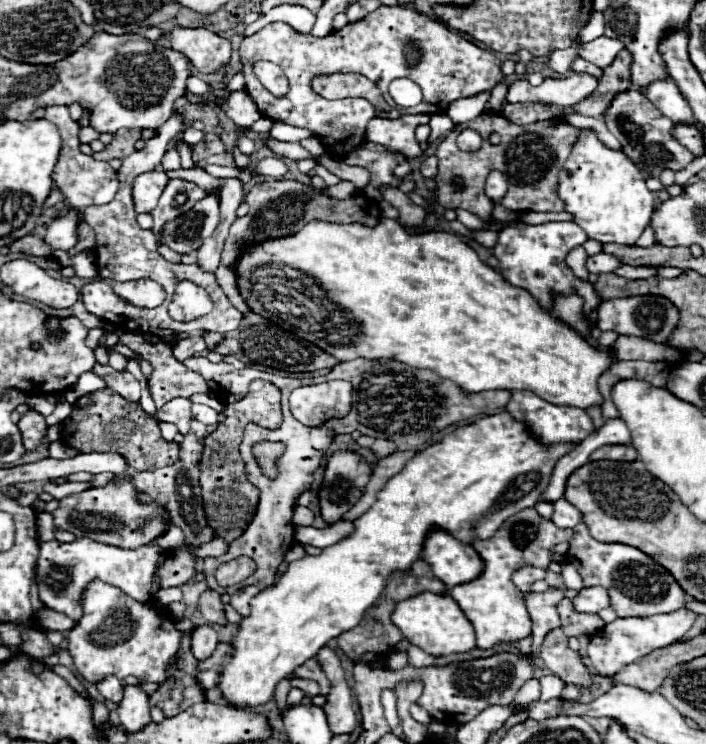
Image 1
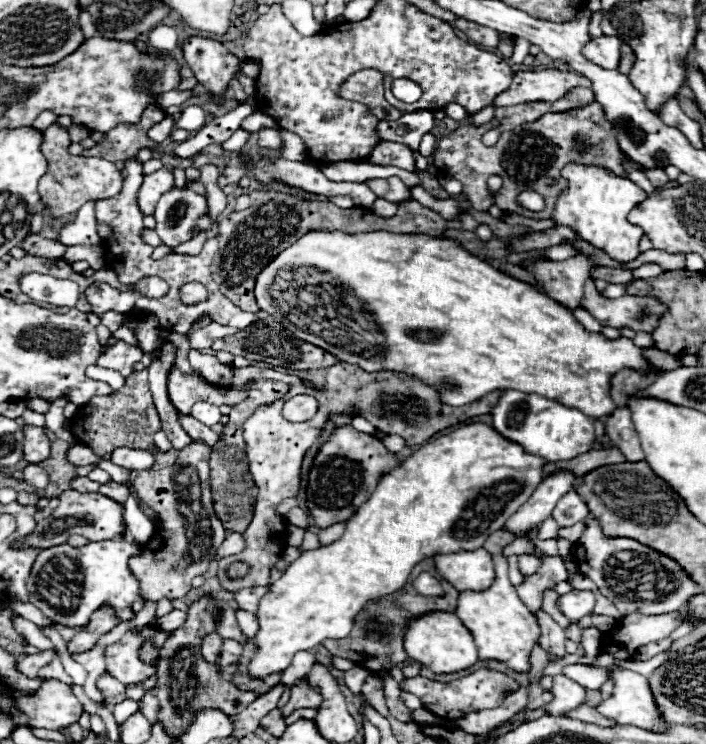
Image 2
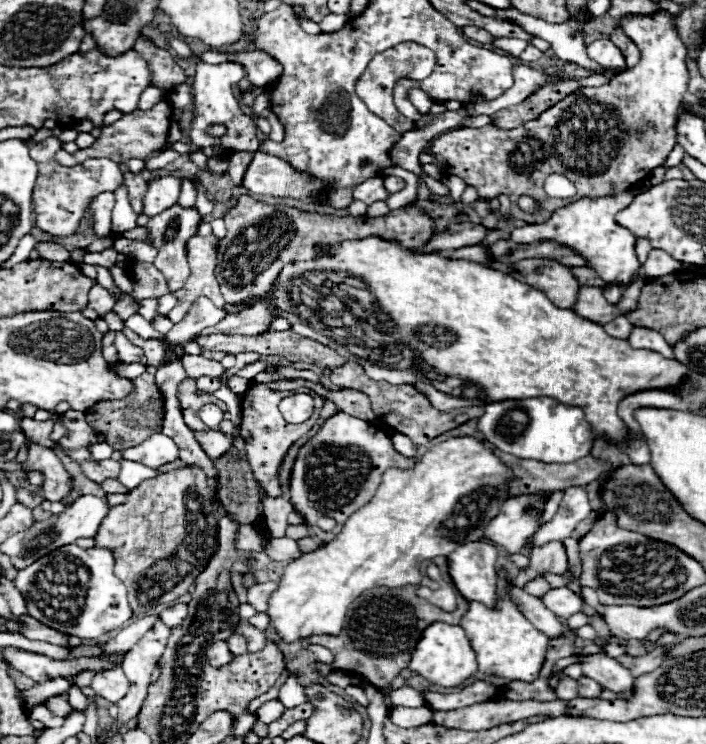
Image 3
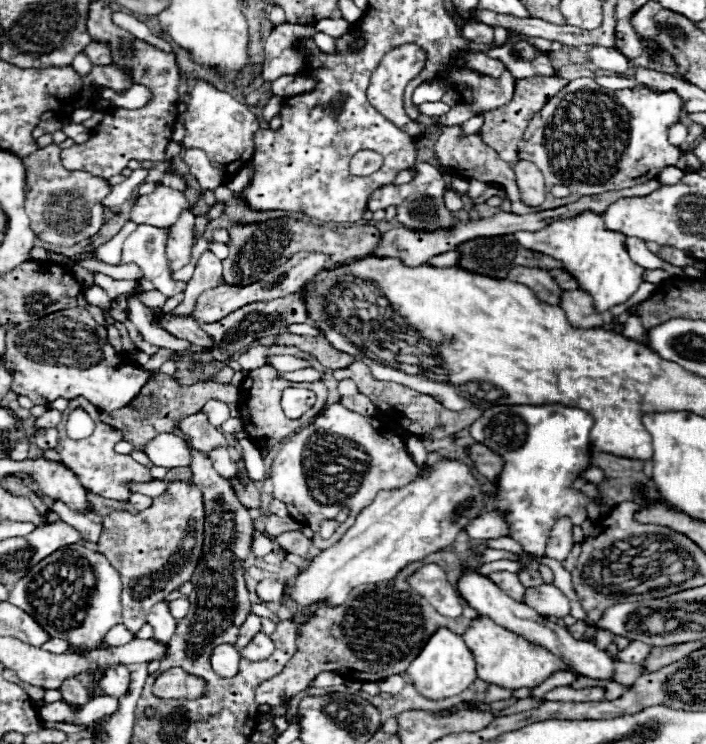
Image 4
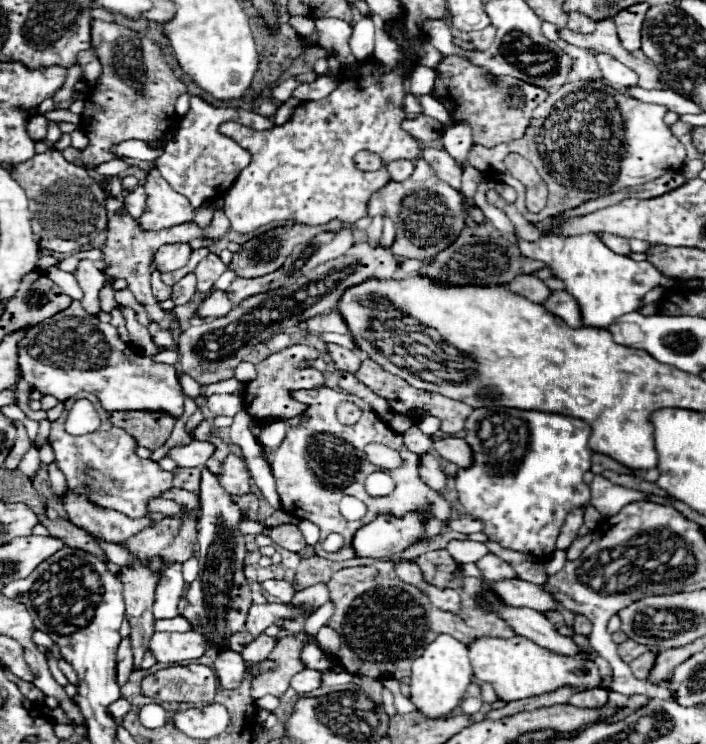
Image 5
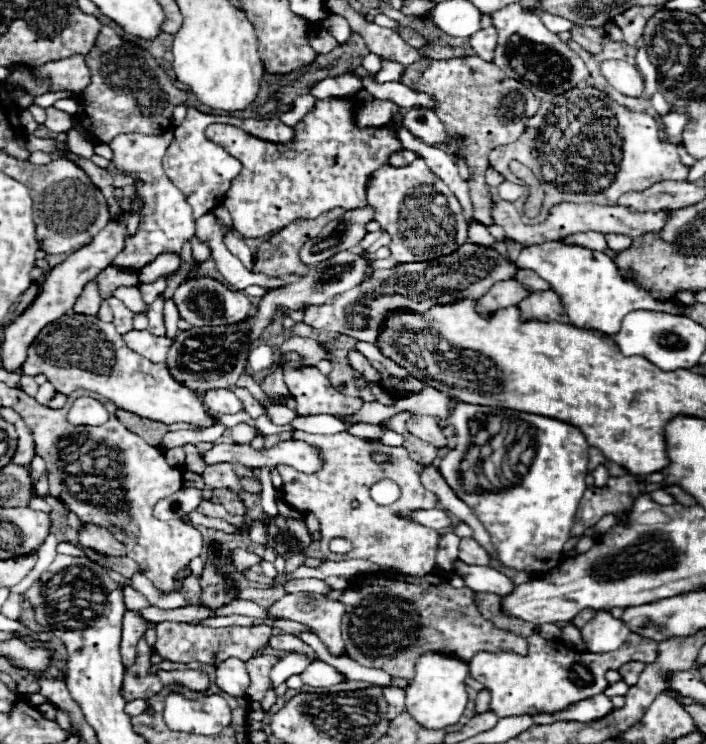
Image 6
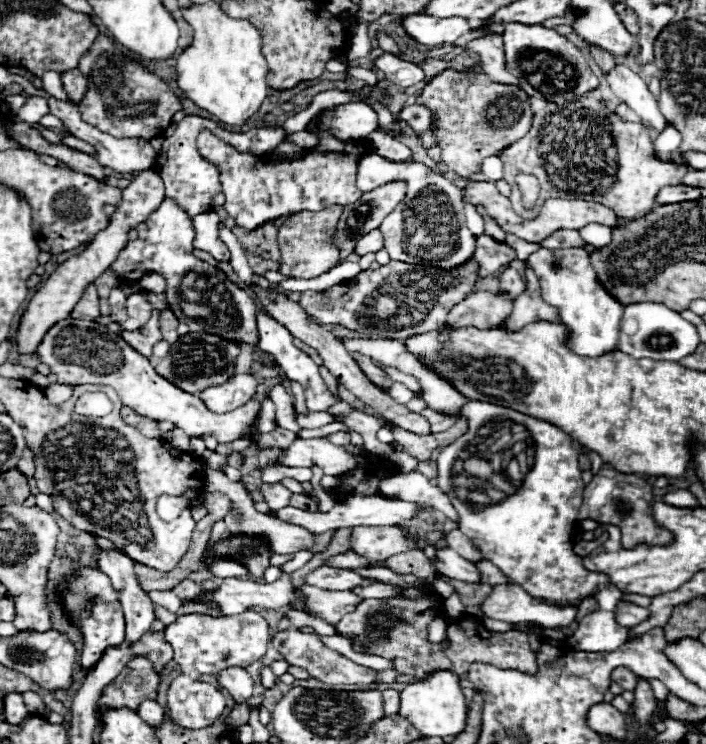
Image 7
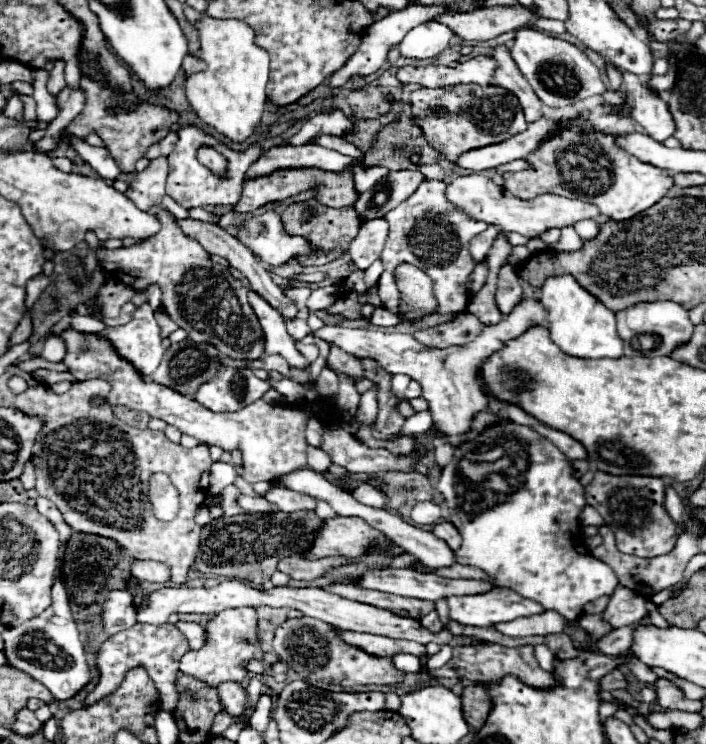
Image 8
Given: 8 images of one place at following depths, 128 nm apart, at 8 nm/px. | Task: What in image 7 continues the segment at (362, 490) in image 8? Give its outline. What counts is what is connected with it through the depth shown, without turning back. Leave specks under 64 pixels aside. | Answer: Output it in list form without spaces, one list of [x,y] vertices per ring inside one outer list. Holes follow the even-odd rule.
[[[354,496],[354,498],[348,498],[346,502],[338,502],[330,512],[306,512],[306,510],[300,510],[300,508],[294,508],[294,506],[284,506],[282,510],[278,510],[278,518],[282,522],[290,522],[290,524],[296,524],[296,526],[302,526],[306,530],[310,530],[312,534],[324,534],[328,530],[338,530],[338,528],[352,528],[352,526],[390,526],[390,524],[400,524],[404,520],[410,520],[414,516],[420,514],[420,506],[414,504],[414,502],[402,502],[402,500],[382,500],[382,498],[376,498],[376,496],[368,496],[368,498],[360,498],[360,496]]]

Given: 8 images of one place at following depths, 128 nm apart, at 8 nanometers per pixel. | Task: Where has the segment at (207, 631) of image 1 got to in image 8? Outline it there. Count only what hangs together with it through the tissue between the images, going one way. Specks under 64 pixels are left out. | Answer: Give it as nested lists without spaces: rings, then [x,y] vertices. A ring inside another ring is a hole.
[[[222,682],[222,686],[218,686],[220,698],[224,702],[224,710],[228,710],[232,716],[238,716],[246,710],[246,688],[238,682]]]

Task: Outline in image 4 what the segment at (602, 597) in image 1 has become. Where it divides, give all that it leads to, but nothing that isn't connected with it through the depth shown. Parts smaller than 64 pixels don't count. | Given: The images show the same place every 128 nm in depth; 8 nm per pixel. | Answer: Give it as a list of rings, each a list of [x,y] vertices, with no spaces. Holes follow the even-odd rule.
[[[552,584],[526,588],[526,602],[540,614],[564,618],[570,614],[570,600]]]

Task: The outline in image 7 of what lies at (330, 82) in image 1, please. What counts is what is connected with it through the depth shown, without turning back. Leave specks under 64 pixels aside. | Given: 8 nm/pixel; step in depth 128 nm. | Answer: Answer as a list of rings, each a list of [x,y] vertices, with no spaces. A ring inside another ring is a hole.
[[[406,106],[400,114],[400,120],[404,120],[416,134],[424,134],[424,132],[432,132],[436,128],[436,116],[432,114],[430,108],[426,106]]]

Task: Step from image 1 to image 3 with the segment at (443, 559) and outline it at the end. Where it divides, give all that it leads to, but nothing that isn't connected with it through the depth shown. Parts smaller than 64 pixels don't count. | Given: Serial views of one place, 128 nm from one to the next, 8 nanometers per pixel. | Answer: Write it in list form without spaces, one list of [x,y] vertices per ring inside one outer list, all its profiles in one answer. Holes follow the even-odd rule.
[[[566,488],[564,496],[560,500],[558,512],[554,514],[552,522],[542,526],[534,536],[528,538],[532,542],[532,548],[538,548],[538,546],[542,546],[546,542],[552,542],[552,540],[568,538],[572,534],[572,530],[576,528],[576,524],[580,520],[584,520],[590,512],[592,512],[592,508],[590,508],[586,490]],[[488,542],[462,544],[448,554],[448,574],[466,600],[494,604],[498,548]]]

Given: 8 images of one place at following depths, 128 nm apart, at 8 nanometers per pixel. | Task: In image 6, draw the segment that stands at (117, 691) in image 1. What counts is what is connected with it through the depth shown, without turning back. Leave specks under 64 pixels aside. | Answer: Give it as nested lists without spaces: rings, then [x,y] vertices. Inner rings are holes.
[[[126,610],[124,626],[122,626],[122,642],[120,642],[120,654],[122,654],[124,668],[134,664],[134,660],[136,660],[136,644],[142,638],[142,634],[146,632],[148,626],[150,626],[150,622],[140,618],[138,612]]]

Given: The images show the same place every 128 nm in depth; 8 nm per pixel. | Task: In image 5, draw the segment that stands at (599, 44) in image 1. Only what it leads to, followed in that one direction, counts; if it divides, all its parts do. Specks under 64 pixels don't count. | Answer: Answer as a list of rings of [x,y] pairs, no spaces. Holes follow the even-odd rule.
[[[598,52],[594,58],[596,58],[596,62],[598,62],[598,68],[600,68],[602,76],[604,76],[612,86],[626,88],[626,86],[636,86],[636,84],[638,84],[638,76],[636,76],[628,66],[624,66],[622,62],[618,62],[616,58],[610,58],[610,56],[604,54],[604,52]]]

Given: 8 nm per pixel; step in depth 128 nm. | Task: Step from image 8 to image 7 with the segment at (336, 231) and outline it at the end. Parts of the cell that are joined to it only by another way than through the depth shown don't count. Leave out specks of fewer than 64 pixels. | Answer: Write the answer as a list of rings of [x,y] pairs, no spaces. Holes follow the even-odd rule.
[[[330,206],[316,212],[298,212],[292,214],[282,226],[278,234],[278,248],[280,248],[280,268],[278,272],[288,278],[316,278],[338,264],[340,252],[328,244],[328,236],[334,232],[338,218],[342,216],[344,207]]]

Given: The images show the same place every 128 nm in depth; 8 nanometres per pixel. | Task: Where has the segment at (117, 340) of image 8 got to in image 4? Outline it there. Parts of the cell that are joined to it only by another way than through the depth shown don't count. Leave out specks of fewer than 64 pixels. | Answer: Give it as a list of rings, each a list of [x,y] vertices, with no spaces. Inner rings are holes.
[[[138,224],[138,228],[122,244],[122,262],[136,262],[144,278],[150,280],[164,296],[174,296],[186,290],[186,282],[172,280],[172,270],[166,260],[166,240],[170,228]],[[160,348],[160,352],[158,352],[158,354],[154,354],[154,356],[152,356],[152,358],[150,358],[142,368],[144,368],[144,370],[158,370],[158,368],[160,368],[168,358],[170,358],[170,354],[172,354],[172,352],[174,352],[174,350]]]

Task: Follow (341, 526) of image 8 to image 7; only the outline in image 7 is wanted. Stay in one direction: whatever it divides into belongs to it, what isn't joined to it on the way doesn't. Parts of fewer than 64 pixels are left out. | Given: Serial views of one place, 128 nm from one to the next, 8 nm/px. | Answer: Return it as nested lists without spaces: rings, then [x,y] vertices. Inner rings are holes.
[[[206,468],[206,478],[202,478],[202,490],[204,492],[222,492],[226,494],[230,500],[232,500],[232,510],[226,514],[224,522],[226,522],[226,538],[230,534],[250,534],[250,536],[258,536],[258,538],[266,538],[268,544],[270,544],[270,550],[276,552],[276,554],[296,554],[300,550],[312,550],[312,552],[320,552],[326,548],[326,544],[330,542],[330,536],[332,532],[326,532],[318,538],[314,538],[310,532],[306,532],[304,528],[300,526],[294,526],[294,524],[286,524],[282,520],[276,520],[276,518],[270,518],[270,516],[264,516],[260,514],[256,508],[254,508],[254,502],[250,498],[250,494],[246,492],[246,488],[240,484],[240,482],[234,482],[230,480],[222,468],[214,470],[214,468]]]

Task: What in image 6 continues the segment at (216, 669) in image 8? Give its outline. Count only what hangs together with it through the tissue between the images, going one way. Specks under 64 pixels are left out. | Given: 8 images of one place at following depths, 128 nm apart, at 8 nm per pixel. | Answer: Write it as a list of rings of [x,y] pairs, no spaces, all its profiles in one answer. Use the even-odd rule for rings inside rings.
[[[160,622],[156,624],[156,654],[168,662],[204,662],[204,664],[220,664],[226,658],[240,658],[250,660],[252,654],[266,646],[268,638],[272,636],[272,628],[258,626],[258,628],[242,628],[242,626],[228,626],[228,628],[202,628],[202,626],[188,626],[184,622]]]

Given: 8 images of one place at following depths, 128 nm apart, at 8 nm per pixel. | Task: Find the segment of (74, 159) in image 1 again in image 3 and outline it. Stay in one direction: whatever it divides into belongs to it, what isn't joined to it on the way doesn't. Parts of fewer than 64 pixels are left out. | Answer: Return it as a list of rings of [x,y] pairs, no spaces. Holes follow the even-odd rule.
[[[50,136],[30,146],[30,156],[38,164],[38,178],[34,186],[34,212],[36,226],[52,236],[70,236],[80,228],[82,218],[88,216],[90,202],[100,192],[114,192],[122,184],[122,172],[118,164],[108,158],[90,158],[78,166],[60,166],[54,154],[62,148],[56,136]]]

